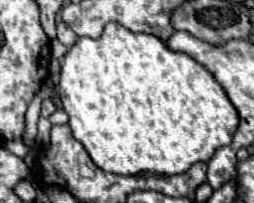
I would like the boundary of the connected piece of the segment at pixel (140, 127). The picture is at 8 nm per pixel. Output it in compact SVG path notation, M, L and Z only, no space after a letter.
M108 23L104 27L104 33L100 39L88 39L82 37L78 39L76 45L72 45L68 49L68 53L62 59L62 67L60 67L60 97L64 103L64 111L70 117L70 127L72 127L72 135L84 145L84 149L88 151L88 155L92 157L92 161L108 171L108 173L118 173L118 175L140 175L140 173L154 173L154 175L178 175L188 171L194 163L198 161L210 161L214 151L230 145L232 143L232 135L236 133L238 127L238 111L232 105L232 101L228 99L226 91L220 87L220 83L212 77L210 71L206 71L200 63L196 63L192 57L188 57L186 53L174 53L170 51L162 39L154 37L154 35L146 35L146 33L132 33L126 27L118 25L118 23Z

